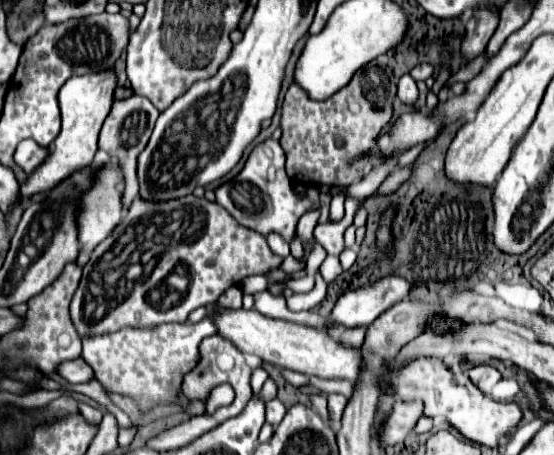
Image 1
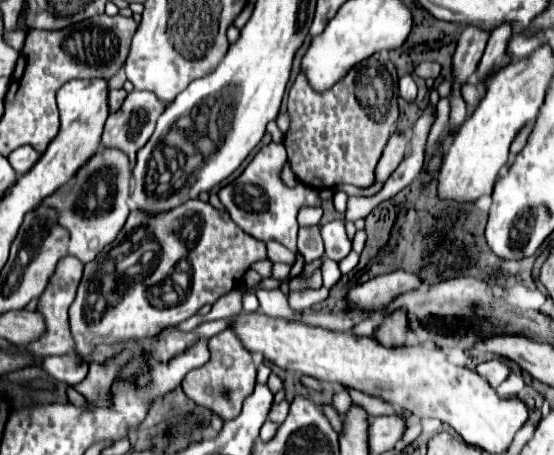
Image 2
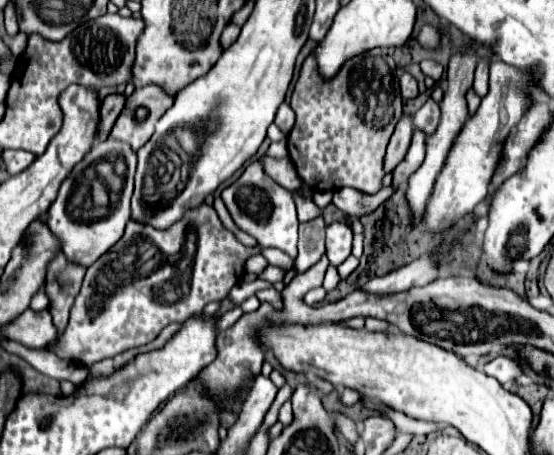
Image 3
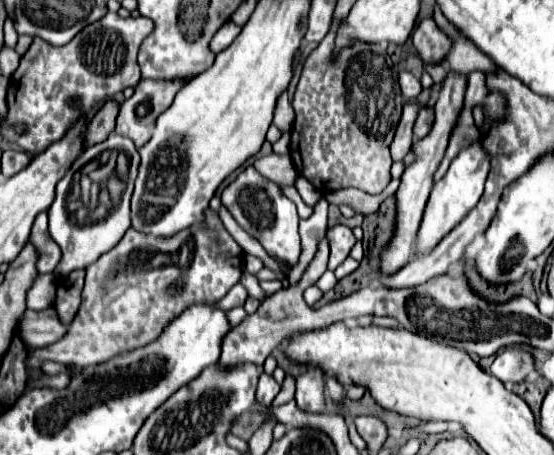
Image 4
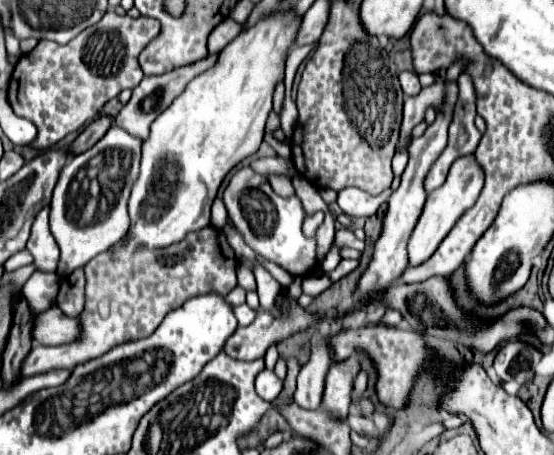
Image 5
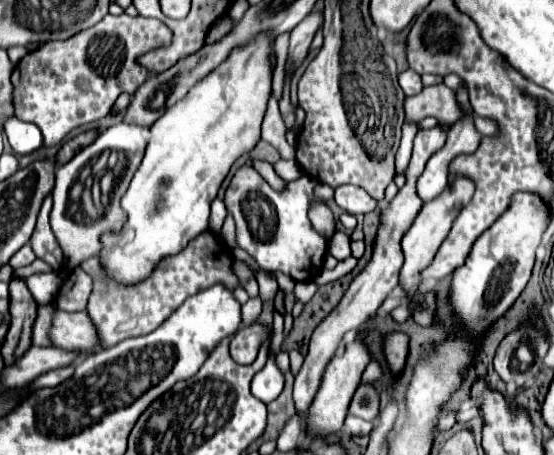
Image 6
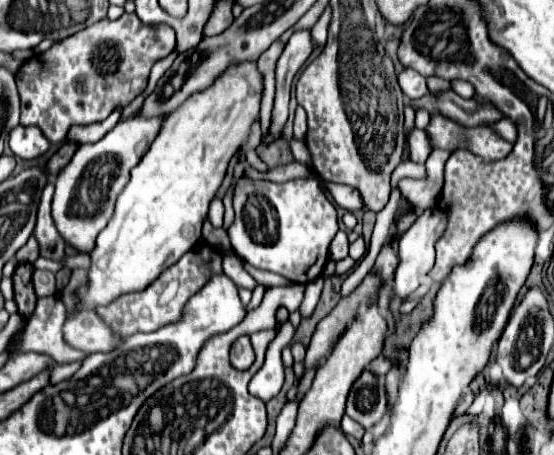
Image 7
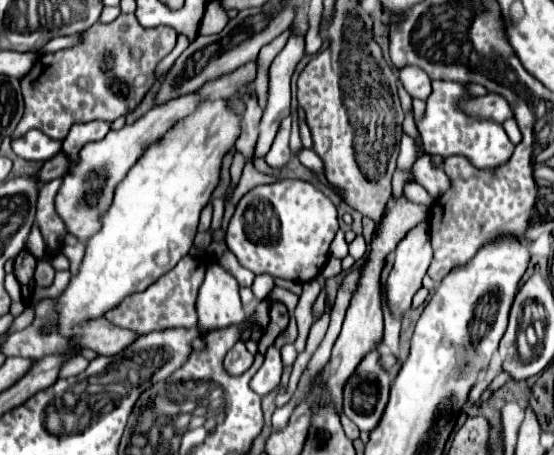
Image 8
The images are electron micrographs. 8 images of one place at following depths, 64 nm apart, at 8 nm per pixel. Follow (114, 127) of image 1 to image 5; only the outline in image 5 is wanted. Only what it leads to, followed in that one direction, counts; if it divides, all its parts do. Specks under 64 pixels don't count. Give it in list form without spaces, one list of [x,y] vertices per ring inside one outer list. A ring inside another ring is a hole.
[[[208,54],[204,60],[198,60],[198,62],[192,62],[192,64],[186,64],[182,68],[174,68],[172,72],[166,72],[166,74],[160,74],[160,76],[148,76],[144,78],[134,90],[132,90],[132,98],[130,102],[120,110],[120,114],[116,116],[116,124],[126,128],[128,132],[134,132],[134,136],[140,136],[140,138],[146,138],[148,136],[148,130],[150,130],[150,124],[156,120],[158,114],[162,114],[172,102],[174,98],[178,98],[184,88],[188,86],[190,80],[194,80],[198,74],[206,72],[208,68],[212,68],[218,60],[218,54]]]

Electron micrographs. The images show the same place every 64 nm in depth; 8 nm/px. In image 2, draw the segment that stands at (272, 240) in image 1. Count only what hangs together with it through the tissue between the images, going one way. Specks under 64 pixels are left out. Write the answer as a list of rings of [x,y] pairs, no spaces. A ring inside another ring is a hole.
[[[266,244],[268,248],[268,260],[274,264],[274,262],[284,262],[284,264],[294,264],[296,262],[296,256],[288,252],[288,248],[284,248],[282,244]]]

